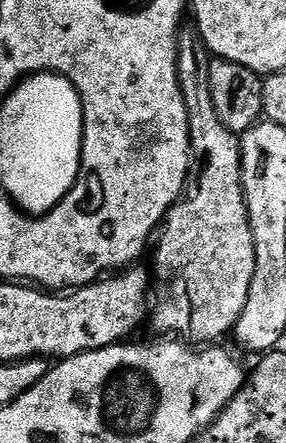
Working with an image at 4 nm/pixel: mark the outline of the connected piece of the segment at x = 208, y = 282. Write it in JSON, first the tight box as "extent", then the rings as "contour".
{"extent":[151,26,255,345],"contour":[[[182,26],[177,36],[177,72],[179,73],[179,85],[183,93],[183,101],[187,105],[187,125],[189,126],[189,140],[191,141],[191,178],[185,185],[185,191],[181,194],[175,206],[165,216],[165,222],[159,231],[159,238],[156,240],[157,252],[153,255],[152,274],[159,282],[165,286],[165,291],[161,291],[157,295],[157,304],[151,307],[151,323],[153,319],[153,327],[158,331],[161,337],[185,337],[181,335],[193,334],[192,342],[197,345],[217,345],[222,342],[221,338],[225,334],[232,332],[236,328],[237,323],[241,320],[243,309],[247,305],[247,293],[251,293],[251,277],[255,277],[255,237],[251,229],[251,221],[249,220],[249,210],[247,209],[247,201],[243,193],[243,185],[241,184],[241,141],[234,131],[229,131],[227,125],[223,125],[223,121],[219,121],[219,113],[215,113],[215,101],[211,101],[211,56],[208,49],[205,48],[203,37],[199,34],[196,26]]]}

